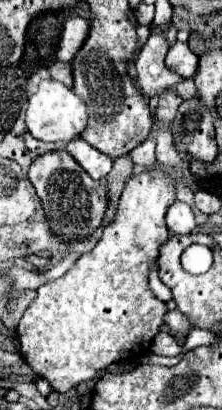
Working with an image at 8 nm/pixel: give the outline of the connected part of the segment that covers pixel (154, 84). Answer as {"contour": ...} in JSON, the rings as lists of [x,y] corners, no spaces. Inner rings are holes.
{"contour":[[[171,22],[163,24],[157,34],[151,34],[135,60],[135,68],[137,68],[135,84],[141,90],[141,94],[149,96],[149,100],[163,96],[167,90],[171,90],[175,84],[183,80],[177,72],[165,66],[165,56],[169,46],[163,38],[163,32],[169,30],[169,26]]]}

